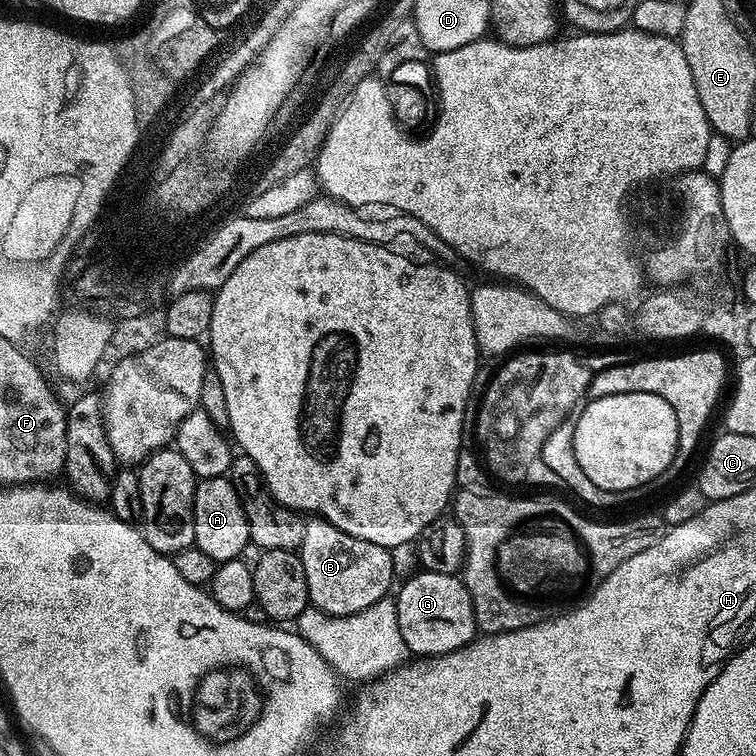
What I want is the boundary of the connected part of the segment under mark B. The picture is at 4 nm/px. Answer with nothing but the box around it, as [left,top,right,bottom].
[298,519,393,616]

